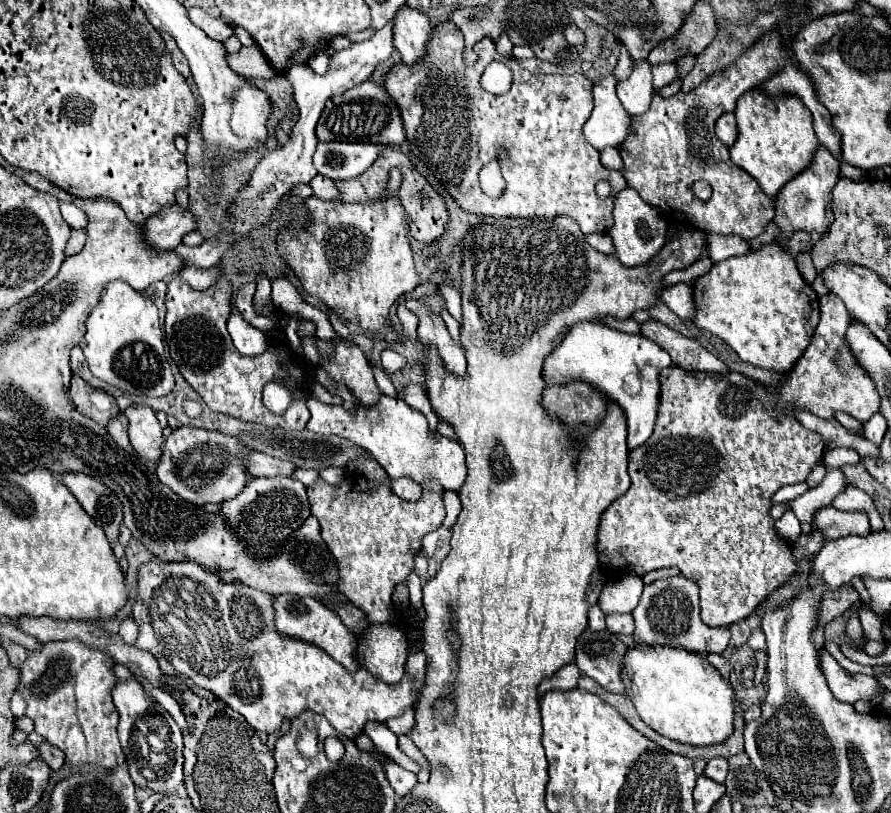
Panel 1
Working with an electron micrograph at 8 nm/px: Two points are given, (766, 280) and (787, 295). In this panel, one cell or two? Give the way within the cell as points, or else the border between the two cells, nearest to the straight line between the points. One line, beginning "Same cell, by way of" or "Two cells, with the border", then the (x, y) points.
Same cell, by way of (772, 295)

